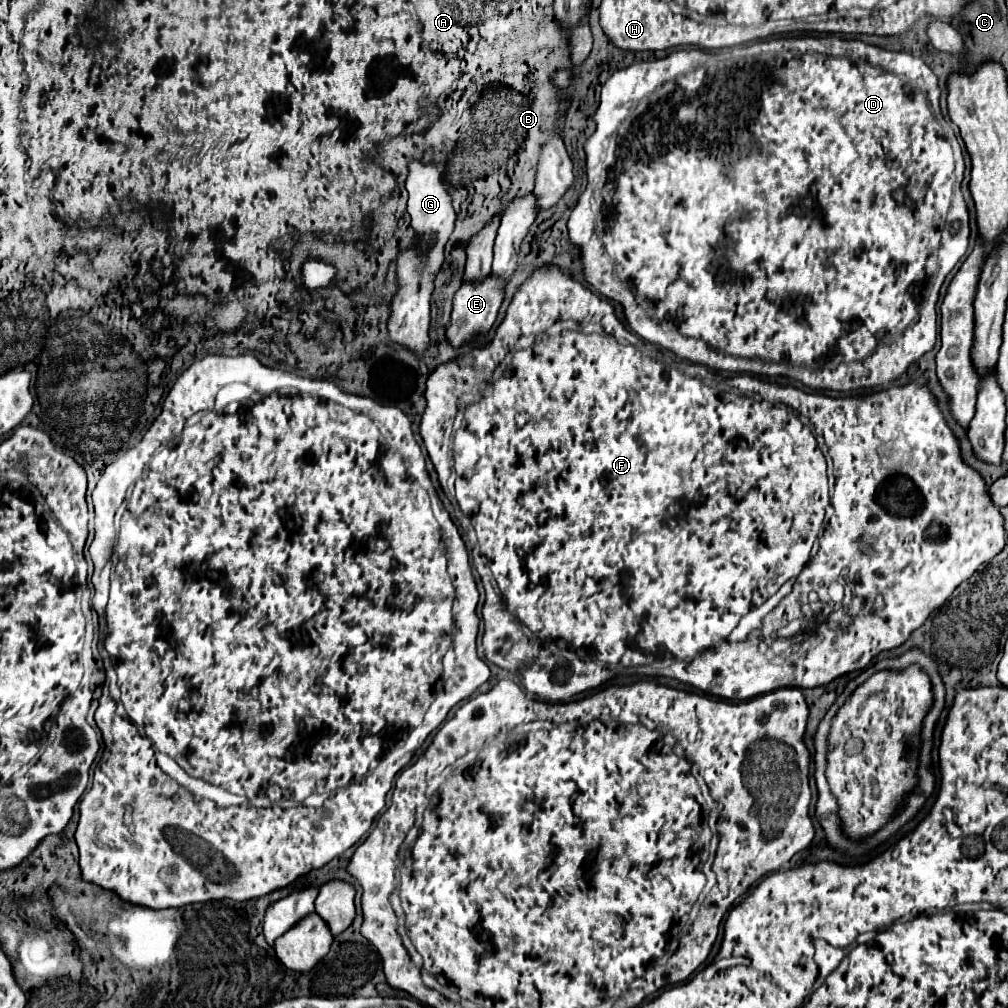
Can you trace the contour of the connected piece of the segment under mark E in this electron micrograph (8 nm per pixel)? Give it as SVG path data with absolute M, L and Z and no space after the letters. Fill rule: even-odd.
M487 277L483 283L463 283L453 299L451 325L447 327L447 341L453 347L463 347L475 337L485 337L497 319L497 311L503 303L501 297L501 281Z

